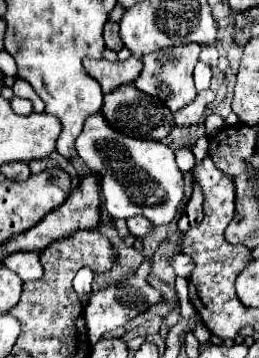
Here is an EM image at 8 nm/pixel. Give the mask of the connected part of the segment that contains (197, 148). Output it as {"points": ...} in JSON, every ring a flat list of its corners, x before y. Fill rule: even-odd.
{"points":[[207,135,199,137,199,139,197,139,197,143,193,145,193,155,195,155,195,161,197,161,197,163,199,163,199,161,203,161,203,159,207,157,207,145,209,145]]}

